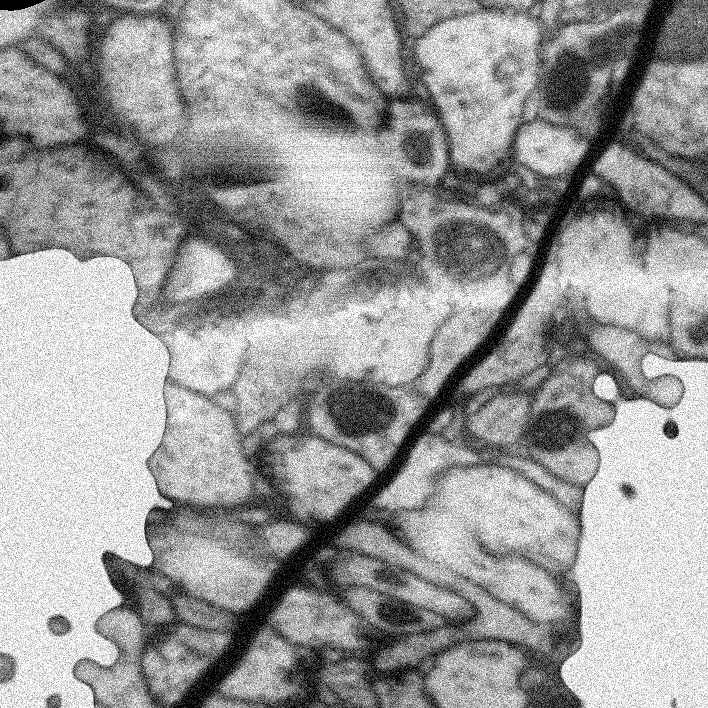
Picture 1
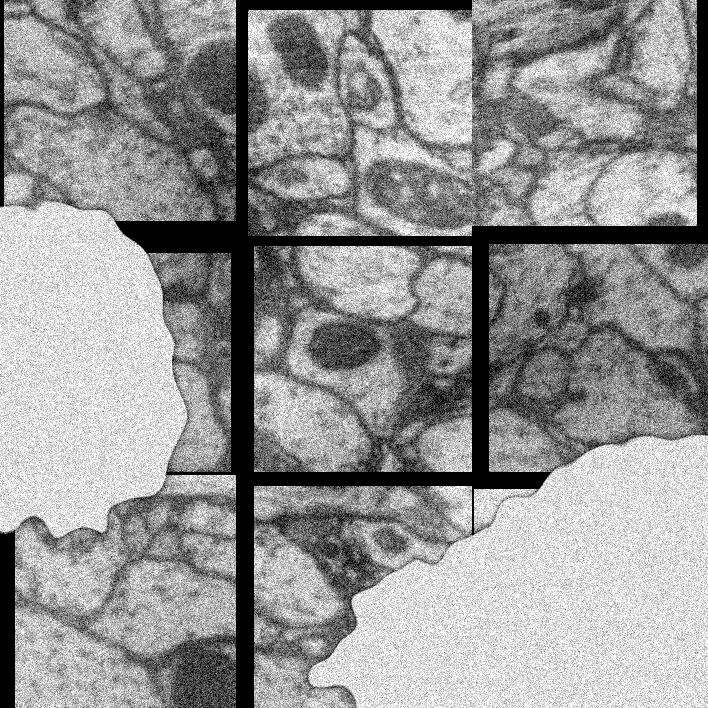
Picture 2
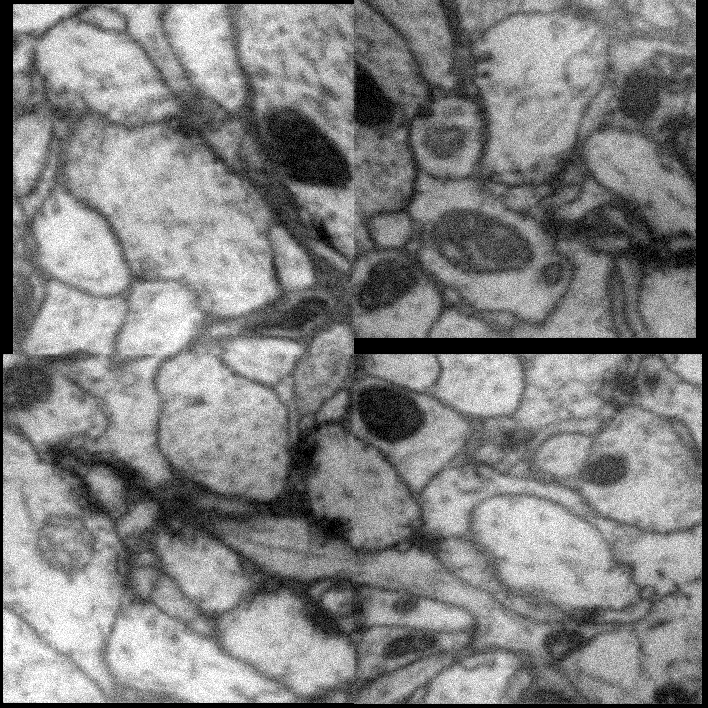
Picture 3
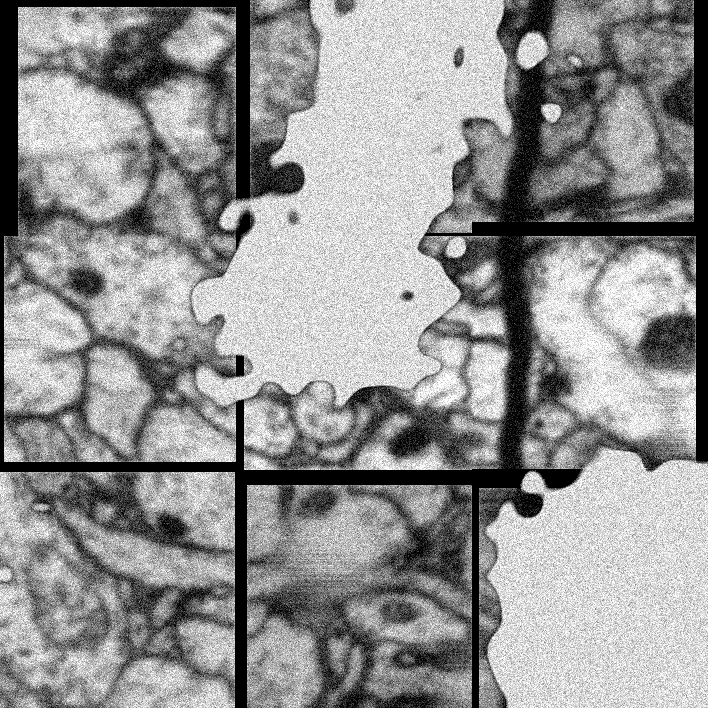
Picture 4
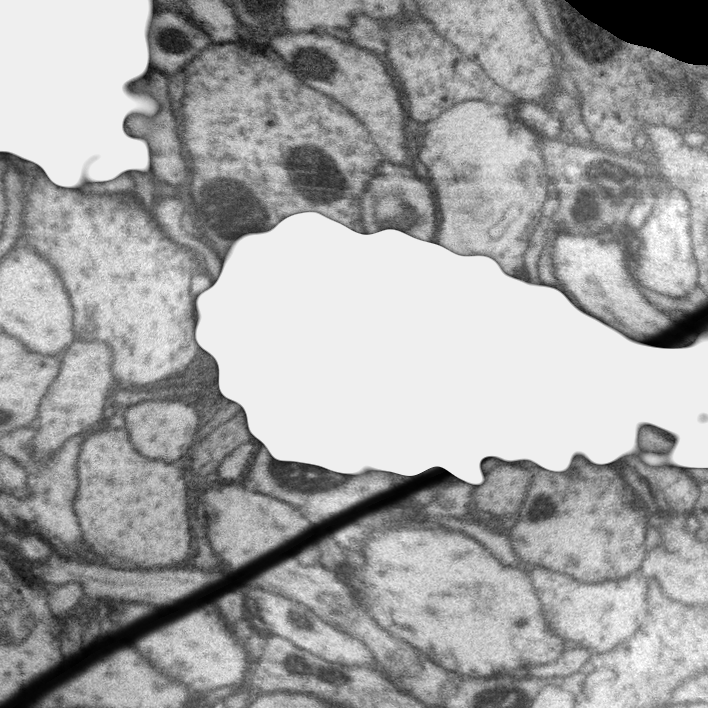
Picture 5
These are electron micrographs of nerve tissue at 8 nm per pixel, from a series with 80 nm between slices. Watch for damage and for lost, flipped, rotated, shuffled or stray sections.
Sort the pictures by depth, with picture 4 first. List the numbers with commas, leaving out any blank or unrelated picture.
4, 2, 5, 3, 1

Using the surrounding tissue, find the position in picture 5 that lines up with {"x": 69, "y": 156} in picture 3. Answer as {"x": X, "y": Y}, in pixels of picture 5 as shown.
{"x": 30, "y": 204}

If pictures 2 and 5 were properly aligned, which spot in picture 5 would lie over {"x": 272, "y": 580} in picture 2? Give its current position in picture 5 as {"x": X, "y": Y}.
{"x": 165, "y": 642}

